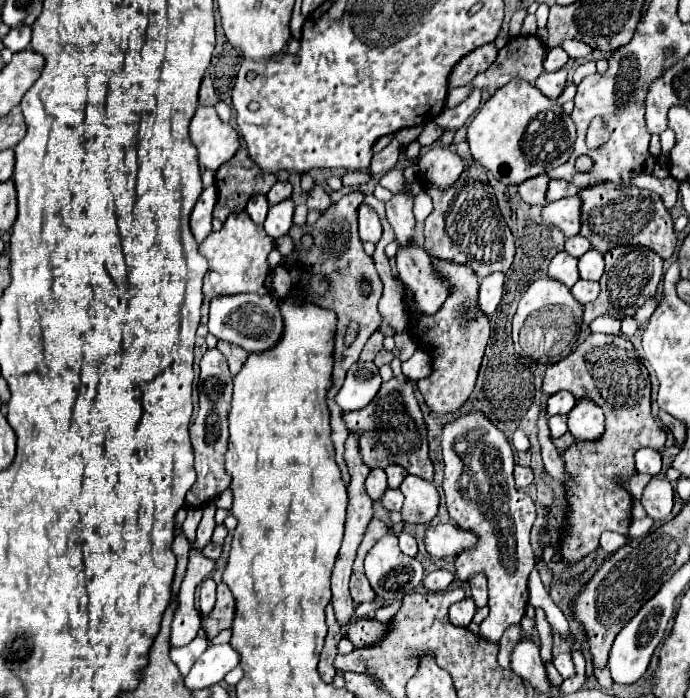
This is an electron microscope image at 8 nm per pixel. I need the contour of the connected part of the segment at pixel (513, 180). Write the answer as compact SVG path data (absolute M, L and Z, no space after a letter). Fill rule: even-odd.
M512 80L496 90L468 126L472 158L504 184L520 184L568 160L574 150L576 128L556 100L546 98L526 80Z

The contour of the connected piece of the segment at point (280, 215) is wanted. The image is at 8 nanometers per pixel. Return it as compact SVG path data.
M290 198L284 200L284 202L280 202L280 204L270 206L266 222L264 222L266 232L272 238L284 236L290 230L290 226L292 226L292 212L294 212L294 202Z

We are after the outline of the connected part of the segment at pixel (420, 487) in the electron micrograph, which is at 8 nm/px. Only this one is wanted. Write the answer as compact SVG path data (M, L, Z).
M406 476L400 484L400 490L404 494L404 506L402 506L402 518L408 524L428 524L436 512L440 496L432 482Z

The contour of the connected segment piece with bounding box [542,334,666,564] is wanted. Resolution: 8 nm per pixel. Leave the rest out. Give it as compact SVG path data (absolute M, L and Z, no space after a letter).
M590 334L588 340L582 342L564 360L548 366L548 370L544 374L544 386L542 386L542 390L548 396L550 394L556 394L560 390L568 390L576 398L588 396L588 398L596 400L596 404L606 414L606 432L600 438L586 440L586 442L582 442L582 440L580 442L574 442L564 452L566 470L576 478L570 484L570 488L568 488L572 514L568 516L568 528L564 530L566 536L564 536L564 542L562 542L562 558L570 564L570 562L576 562L576 560L584 558L592 550L596 550L598 548L600 534L604 530L612 530L612 532L618 532L618 534L628 534L628 526L630 526L630 518L632 518L632 496L620 484L620 480L636 474L634 454L636 454L636 450L640 450L640 446L648 446L648 448L654 448L654 450L662 450L664 448L666 432L664 432L664 428L650 414L650 380L648 380L648 370L640 362L640 358L638 358L632 342L630 340L624 340L620 336Z

